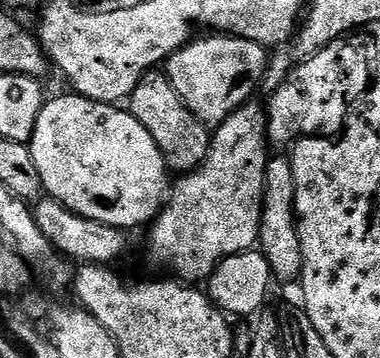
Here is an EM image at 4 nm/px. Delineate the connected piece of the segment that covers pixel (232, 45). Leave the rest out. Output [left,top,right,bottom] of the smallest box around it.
[167,35,267,127]

